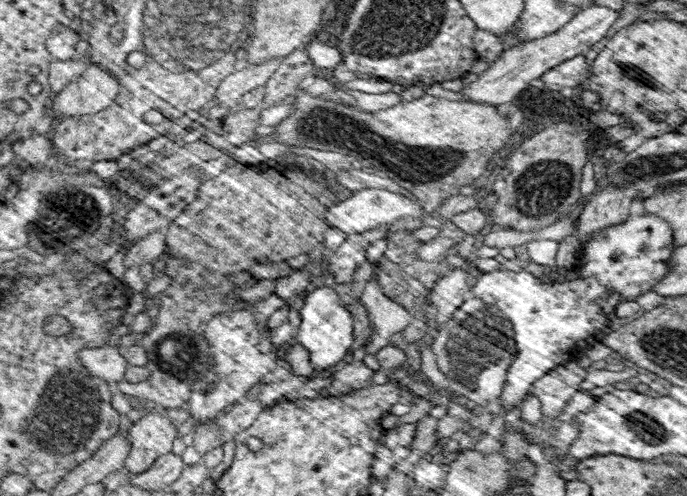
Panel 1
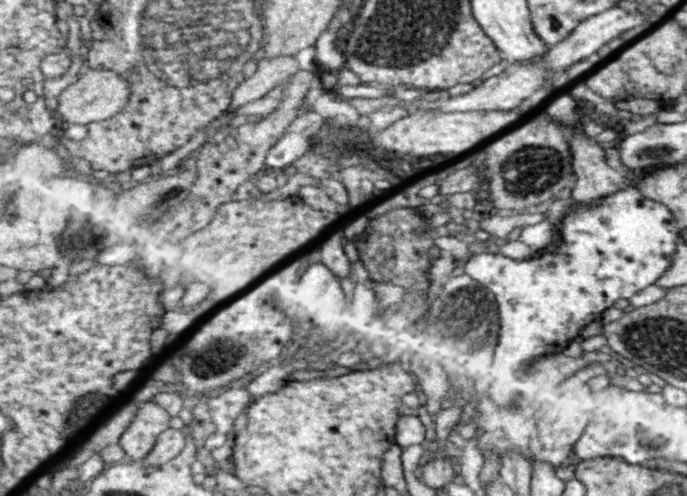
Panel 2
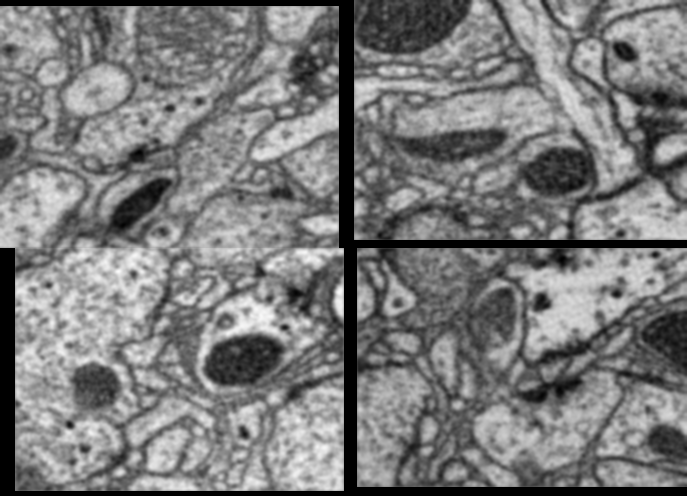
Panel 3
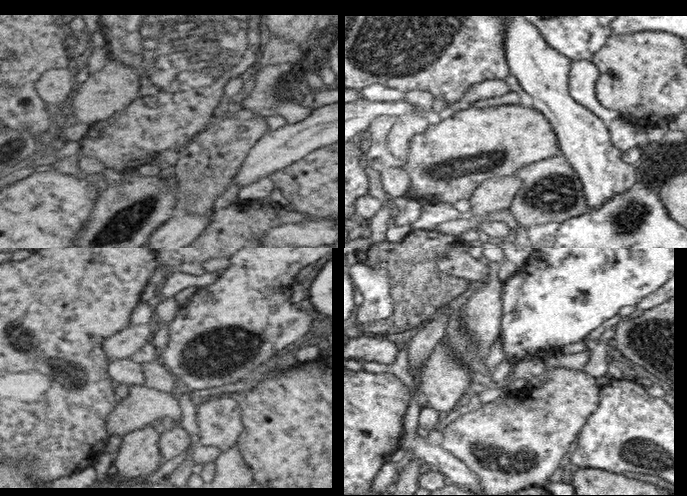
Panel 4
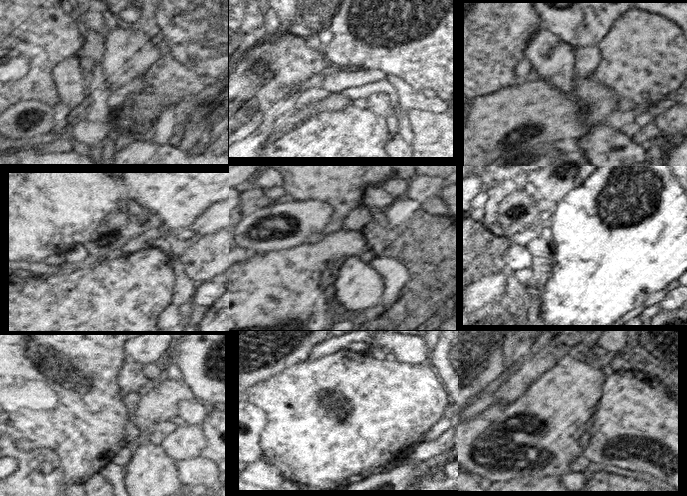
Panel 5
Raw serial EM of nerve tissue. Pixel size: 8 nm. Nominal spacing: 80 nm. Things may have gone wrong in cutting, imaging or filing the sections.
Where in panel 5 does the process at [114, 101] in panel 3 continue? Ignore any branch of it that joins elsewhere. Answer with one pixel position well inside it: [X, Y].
[128, 55]

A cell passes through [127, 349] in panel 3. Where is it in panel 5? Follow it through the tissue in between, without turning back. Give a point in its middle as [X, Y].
[148, 348]

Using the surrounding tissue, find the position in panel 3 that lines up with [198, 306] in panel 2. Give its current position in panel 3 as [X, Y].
[197, 286]

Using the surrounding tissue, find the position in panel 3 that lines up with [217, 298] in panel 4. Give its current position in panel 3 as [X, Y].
[244, 302]

